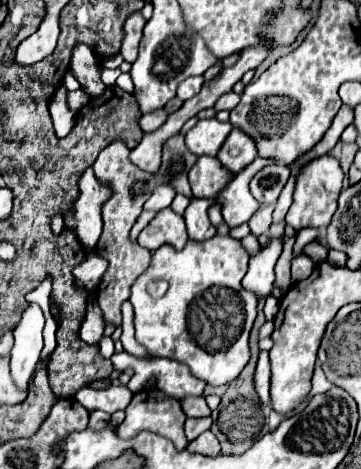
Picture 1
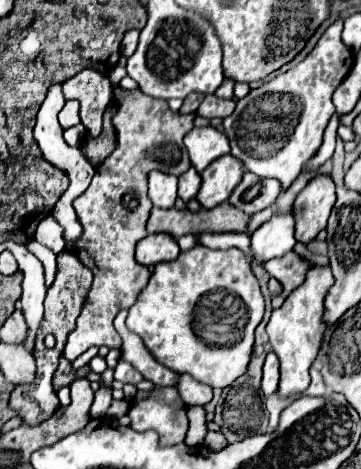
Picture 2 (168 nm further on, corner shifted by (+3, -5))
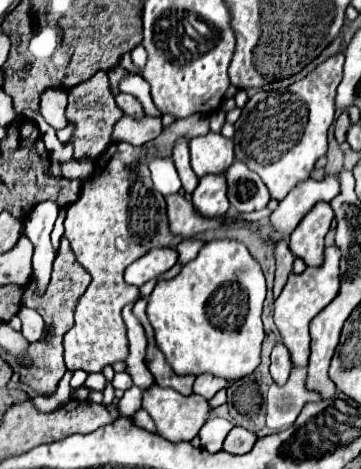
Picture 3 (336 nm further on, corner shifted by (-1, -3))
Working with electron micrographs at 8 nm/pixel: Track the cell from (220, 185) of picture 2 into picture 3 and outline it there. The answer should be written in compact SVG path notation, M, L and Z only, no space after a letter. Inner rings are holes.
M208 174L200 178L200 184L192 192L192 204L196 212L204 218L224 216L230 208L226 198L226 178L224 174Z

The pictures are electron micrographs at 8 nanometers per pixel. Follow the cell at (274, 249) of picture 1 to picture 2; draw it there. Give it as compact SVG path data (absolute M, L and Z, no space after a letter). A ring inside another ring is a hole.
M274 214L272 220L262 224L252 234L252 262L266 264L272 258L282 258L296 244L294 238L294 218L288 214Z

